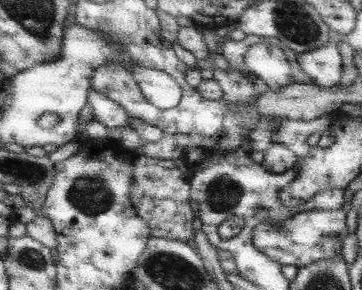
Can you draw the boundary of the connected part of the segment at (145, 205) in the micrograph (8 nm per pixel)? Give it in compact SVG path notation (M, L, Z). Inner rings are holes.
M150 156L136 158L136 190L132 192L134 206L142 220L148 220L154 238L194 240L194 212L190 206L192 200L192 174L184 174L174 160L160 160Z

